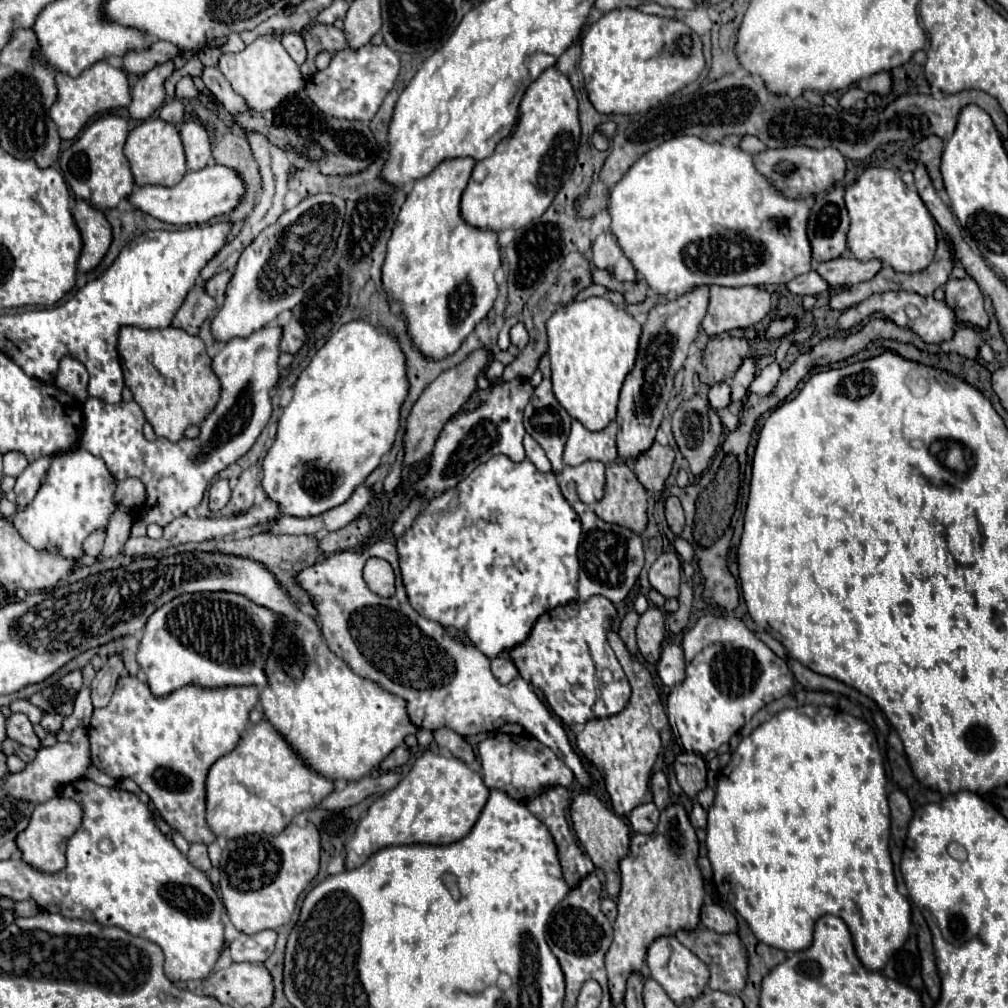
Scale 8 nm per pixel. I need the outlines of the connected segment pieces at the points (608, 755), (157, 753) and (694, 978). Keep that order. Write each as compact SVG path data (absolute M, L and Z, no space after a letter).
M610 631L608 643L614 649L614 653L632 685L632 699L630 699L630 705L618 715L612 715L606 719L590 719L584 727L584 731L580 731L576 735L576 743L578 743L578 749L586 755L586 759L590 759L598 767L598 771L604 775L604 783L610 793L614 811L618 815L628 815L634 807L652 801L652 795L648 795L650 793L648 783L650 783L652 767L662 749L660 729L666 723L666 713L664 713L664 705L654 689L650 671L636 657L632 657L628 653L628 649L618 633Z
M136 677L118 679L116 691L104 709L94 709L88 727L92 745L92 765L112 779L130 777L154 801L164 821L176 827L190 843L210 845L218 837L206 823L206 775L216 759L230 753L248 725L248 715L258 703L258 687L232 685L232 687L198 687L184 685L170 695L158 699L150 693L148 685Z
M662 937L654 941L652 947L648 949L646 961L648 961L650 977L664 987L664 991L670 995L670 999L676 1005L696 1001L708 987L708 979L710 979L708 967L692 951L688 951L676 937Z

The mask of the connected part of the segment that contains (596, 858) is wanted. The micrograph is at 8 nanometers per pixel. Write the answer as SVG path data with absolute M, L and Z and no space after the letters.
M580 793L572 807L570 807L570 817L574 825L574 833L582 845L582 849L590 855L592 863L604 871L606 875L606 891L608 895L616 897L620 891L620 861L628 855L630 851L630 827L628 823L618 817L614 811L604 807L598 797L592 793Z

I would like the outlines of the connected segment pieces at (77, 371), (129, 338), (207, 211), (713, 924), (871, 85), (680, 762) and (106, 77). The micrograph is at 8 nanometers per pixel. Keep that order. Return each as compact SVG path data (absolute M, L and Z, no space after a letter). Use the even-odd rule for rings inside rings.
M66 355L60 361L58 373L56 373L56 387L64 389L68 395L76 397L78 401L88 399L88 371L86 367L72 355Z
M124 327L120 331L118 353L126 387L134 393L134 401L142 407L146 421L154 427L158 437L166 437L172 443L184 439L184 431L190 425L200 425L216 407L220 399L220 381L212 371L212 359L206 353L206 345L200 337L192 337L174 327ZM152 361L170 361L170 373L166 371L166 375L162 375ZM168 375L172 385L166 385Z
M208 165L200 171L188 171L176 187L142 185L134 187L134 193L130 193L126 199L142 213L148 213L160 221L172 225L194 225L194 223L200 225L208 223L218 215L230 213L238 205L242 195L244 195L244 183L232 169L224 165Z
M708 903L702 909L702 925L706 925L706 929L712 929L720 935L724 933L736 933L738 931L738 923L734 915L728 915L722 907Z
M876 73L876 75L866 77L864 81L860 81L858 87L866 93L876 93L876 95L884 97L892 89L892 75L890 73Z
M682 753L674 761L674 773L684 793L694 799L706 787L706 761L694 753Z
M106 61L94 63L76 79L66 73L56 73L56 87L58 87L58 99L50 107L50 117L56 123L62 139L74 139L84 129L90 117L104 111L112 111L116 107L126 107L132 101L126 73L122 69L112 67Z

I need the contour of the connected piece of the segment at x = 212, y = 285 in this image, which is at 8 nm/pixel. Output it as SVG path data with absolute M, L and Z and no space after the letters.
M222 271L222 273L214 275L214 277L206 283L208 293L210 293L218 303L224 299L224 295L226 295L226 287L228 287L230 279L232 279L232 271Z

